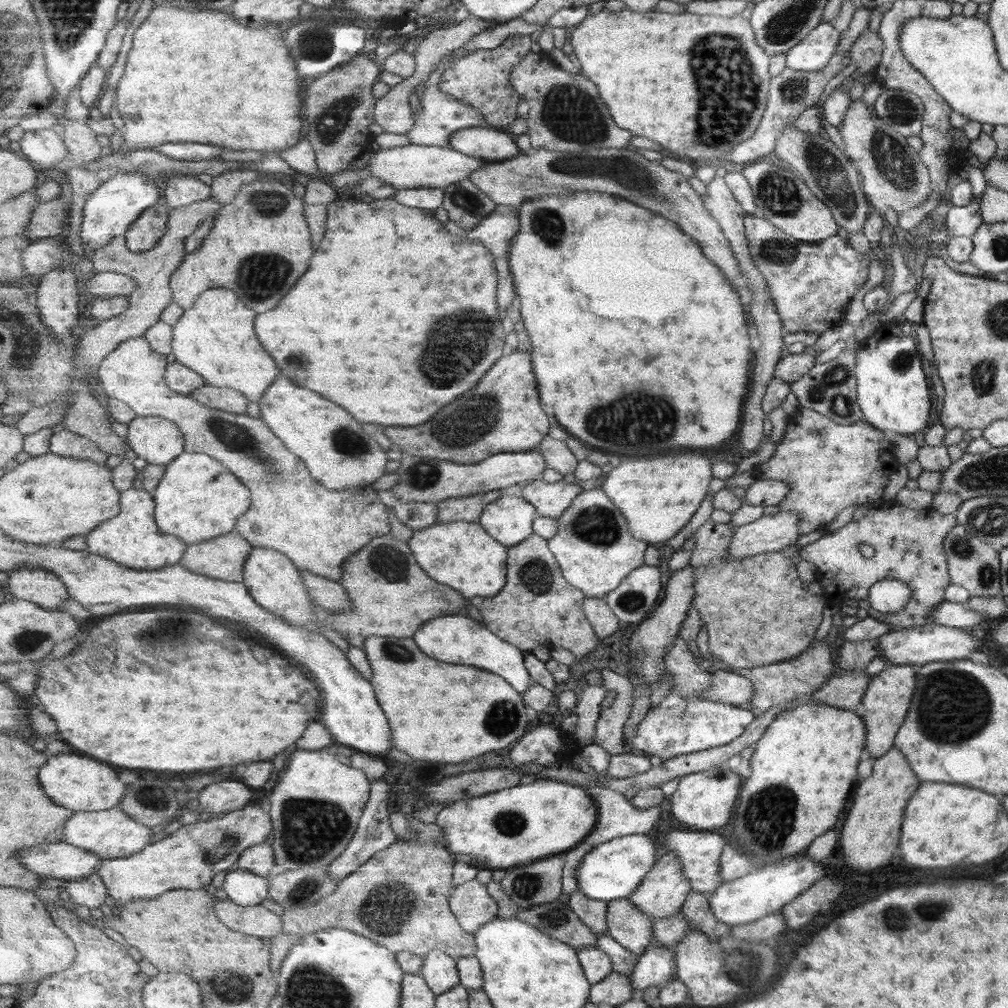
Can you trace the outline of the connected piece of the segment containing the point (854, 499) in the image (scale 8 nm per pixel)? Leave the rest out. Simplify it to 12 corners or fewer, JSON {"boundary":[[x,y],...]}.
{"boundary":[[797,406],[752,471],[781,480],[798,532],[878,502],[886,433]]}

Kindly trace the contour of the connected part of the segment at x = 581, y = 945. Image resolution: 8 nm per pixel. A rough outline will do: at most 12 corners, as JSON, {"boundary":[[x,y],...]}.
{"boundary":[[561,900],[523,908],[516,918],[578,952],[598,935]]}

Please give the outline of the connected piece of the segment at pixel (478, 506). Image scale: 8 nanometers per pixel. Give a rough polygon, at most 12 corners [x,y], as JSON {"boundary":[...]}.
{"boundary":[[500,490],[442,500],[438,522],[479,523]]}

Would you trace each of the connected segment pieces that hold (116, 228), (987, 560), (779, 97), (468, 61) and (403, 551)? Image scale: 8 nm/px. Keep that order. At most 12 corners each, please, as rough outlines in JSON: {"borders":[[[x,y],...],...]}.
{"borders":[[[117,174],[86,200],[91,253],[163,202],[144,174]],[[953,525],[942,540],[951,584],[1000,594],[998,552]],[[871,8],[851,17],[829,62],[817,72],[783,68],[768,82],[755,133],[721,163],[771,158],[775,139],[850,59]],[[529,34],[455,59],[443,92],[505,129],[523,100],[512,68],[531,51]],[[374,538],[344,564],[353,601],[329,615],[349,647],[413,638],[466,614],[410,544]]]}

